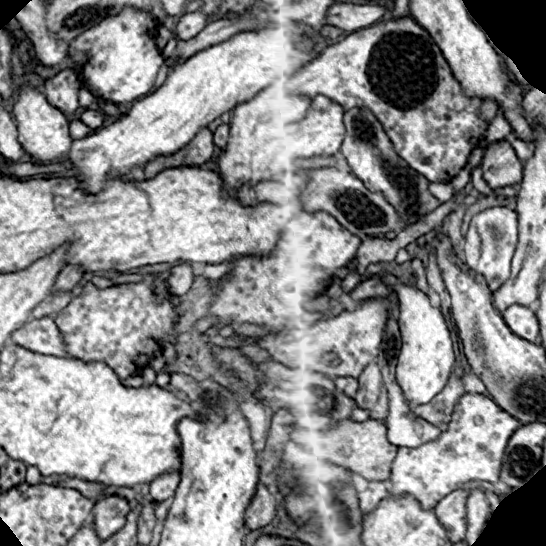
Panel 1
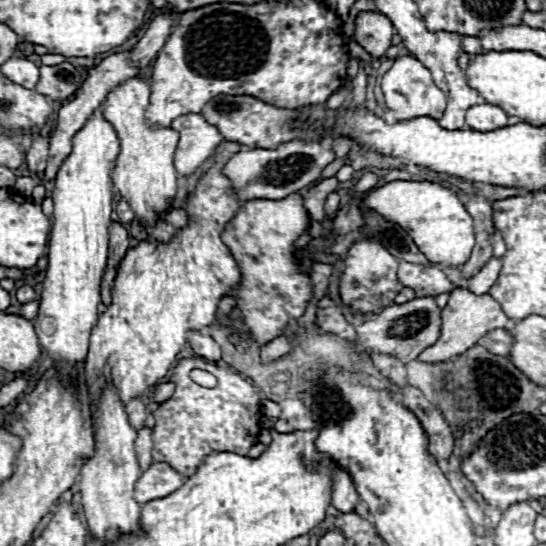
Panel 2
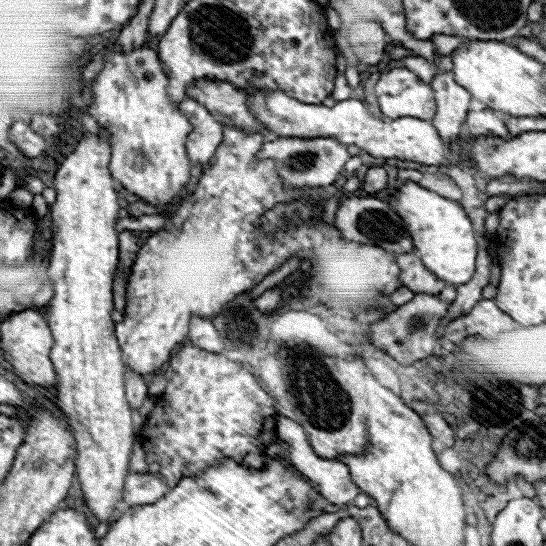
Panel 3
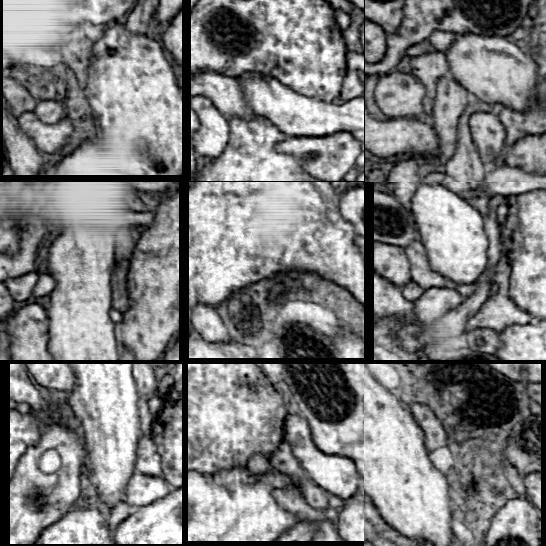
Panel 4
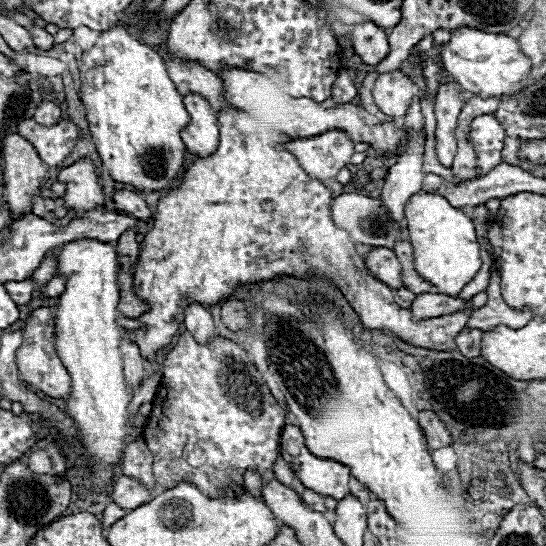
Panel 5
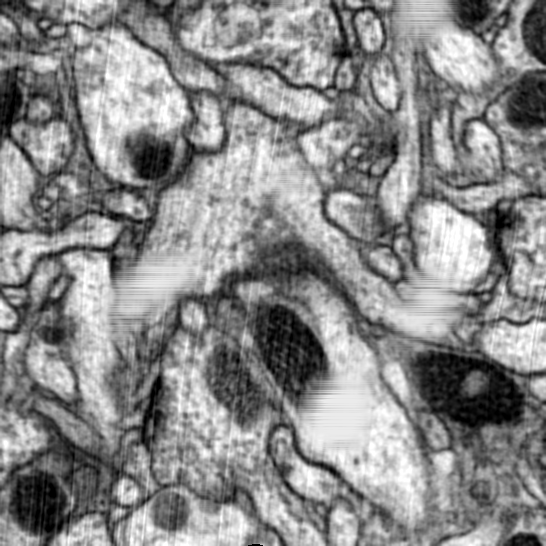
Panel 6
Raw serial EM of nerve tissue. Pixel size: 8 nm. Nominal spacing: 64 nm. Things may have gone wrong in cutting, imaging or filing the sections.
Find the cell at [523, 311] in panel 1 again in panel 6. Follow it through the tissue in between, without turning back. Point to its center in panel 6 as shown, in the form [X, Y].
[485, 163]

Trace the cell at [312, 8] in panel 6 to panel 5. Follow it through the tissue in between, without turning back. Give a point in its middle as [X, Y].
[286, 35]

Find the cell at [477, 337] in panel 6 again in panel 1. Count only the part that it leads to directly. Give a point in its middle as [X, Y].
[407, 538]

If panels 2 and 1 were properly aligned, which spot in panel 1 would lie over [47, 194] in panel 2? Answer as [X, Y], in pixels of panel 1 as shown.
[174, 58]

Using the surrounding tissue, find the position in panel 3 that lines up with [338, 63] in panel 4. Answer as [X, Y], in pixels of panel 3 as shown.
[329, 64]

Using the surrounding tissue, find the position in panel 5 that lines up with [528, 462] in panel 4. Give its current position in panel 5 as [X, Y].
[533, 463]

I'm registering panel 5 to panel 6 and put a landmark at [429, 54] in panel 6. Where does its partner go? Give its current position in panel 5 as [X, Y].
[443, 58]

